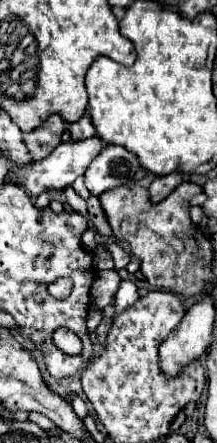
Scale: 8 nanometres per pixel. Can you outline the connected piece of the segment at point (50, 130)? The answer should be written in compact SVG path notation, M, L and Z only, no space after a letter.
M50 115L40 129L34 129L30 135L24 135L24 143L32 153L34 161L42 161L48 157L58 143L62 143L62 133L66 129L66 121L60 115Z

